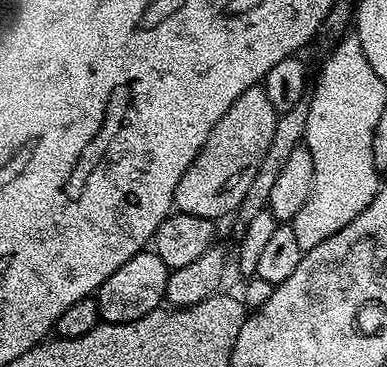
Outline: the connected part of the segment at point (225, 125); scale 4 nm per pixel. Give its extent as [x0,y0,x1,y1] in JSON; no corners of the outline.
[174,84,278,219]

